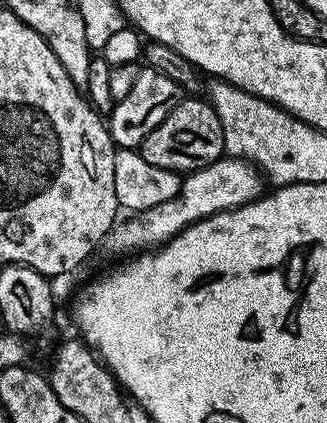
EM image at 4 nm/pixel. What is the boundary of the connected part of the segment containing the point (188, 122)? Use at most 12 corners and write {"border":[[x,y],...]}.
{"border":[[183,97],[139,148],[178,173],[225,155],[213,104]]}

